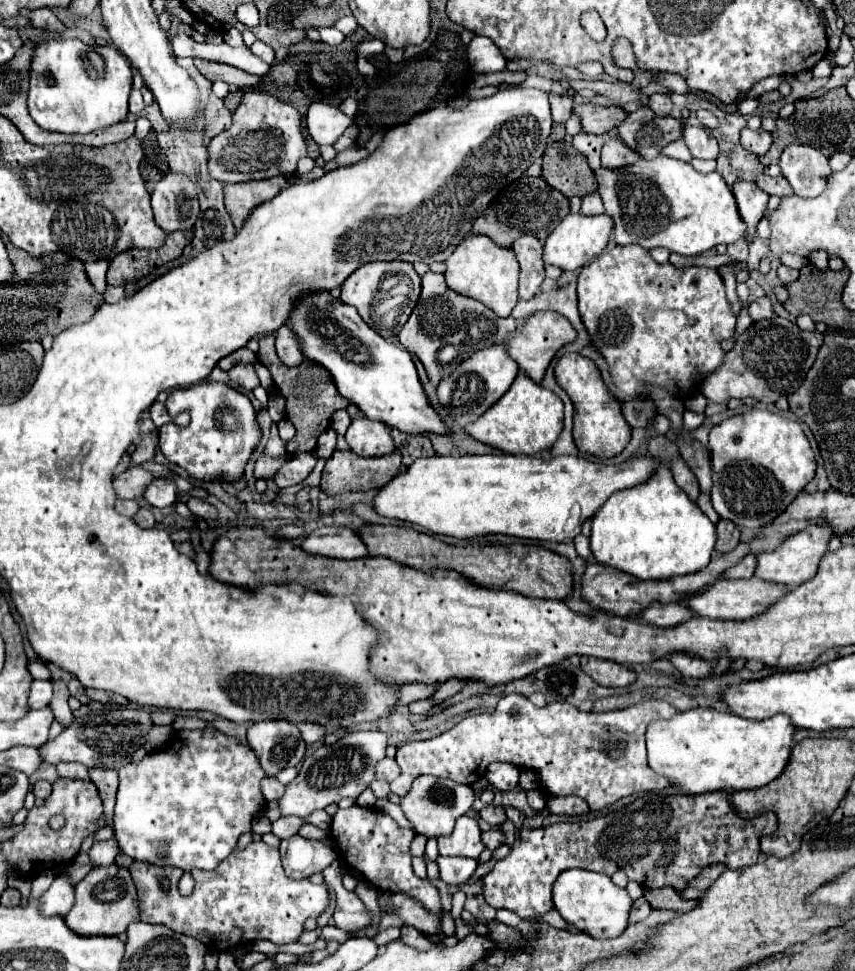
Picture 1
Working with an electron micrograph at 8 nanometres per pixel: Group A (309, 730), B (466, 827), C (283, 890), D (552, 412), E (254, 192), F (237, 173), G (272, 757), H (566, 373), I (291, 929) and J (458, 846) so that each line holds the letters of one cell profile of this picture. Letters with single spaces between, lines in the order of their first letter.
A
B J
C I
D
E
F
G
H

